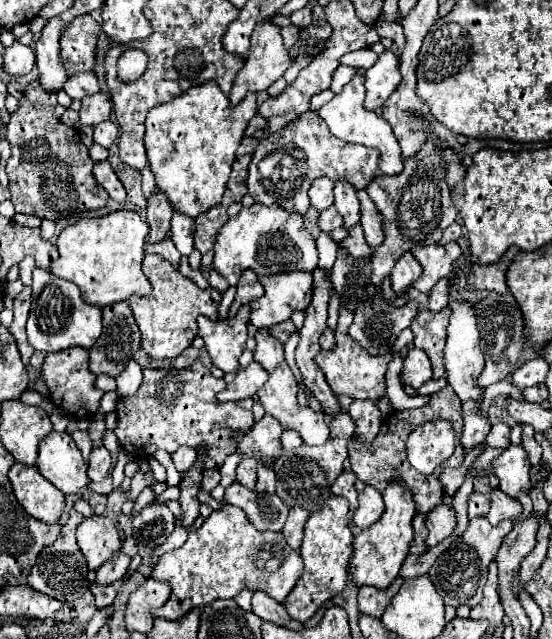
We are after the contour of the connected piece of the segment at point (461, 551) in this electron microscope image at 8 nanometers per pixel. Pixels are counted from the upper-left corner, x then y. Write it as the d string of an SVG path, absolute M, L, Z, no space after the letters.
M475 518L469 522L467 530L463 536L459 536L429 568L429 578L435 584L437 592L441 594L443 602L459 608L459 606L469 606L473 608L483 600L483 586L487 582L487 566L489 562L495 560L495 552L499 550L499 544L503 542L503 536L511 532L513 524L509 520L501 522L499 526L491 526L487 518Z

